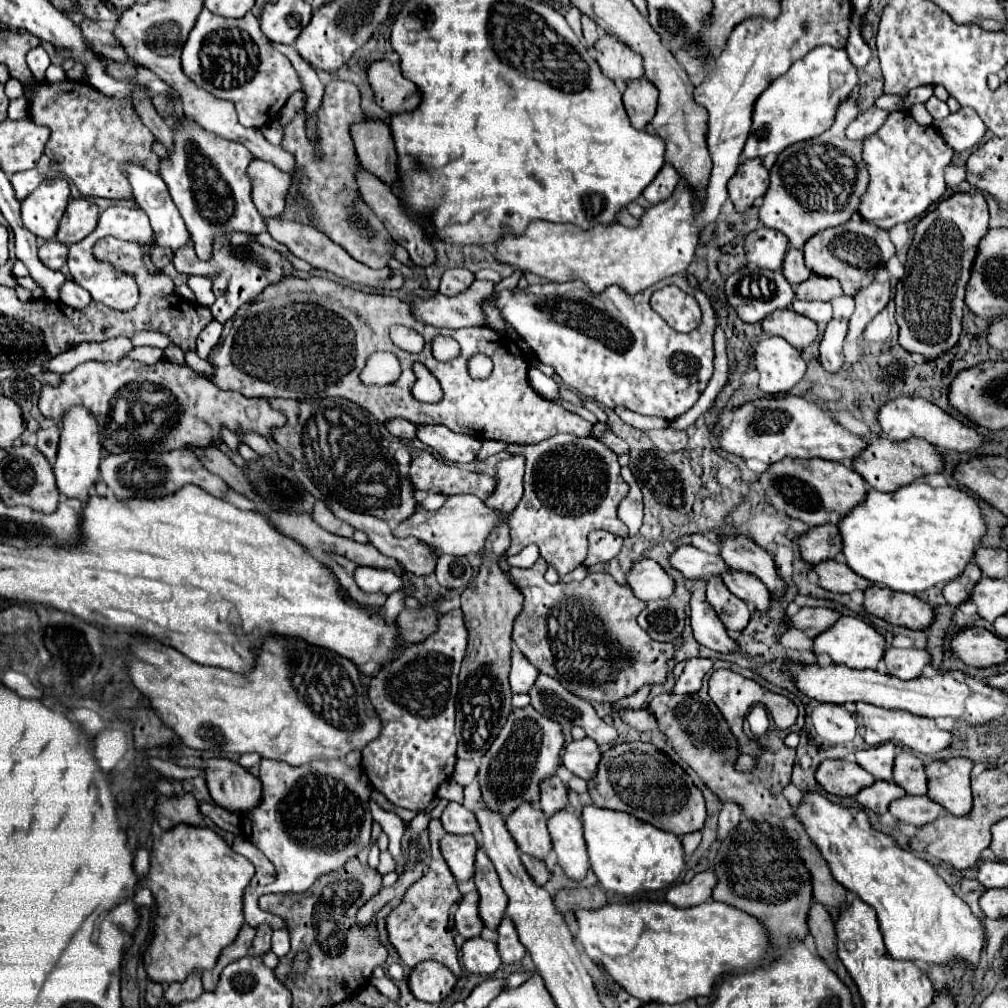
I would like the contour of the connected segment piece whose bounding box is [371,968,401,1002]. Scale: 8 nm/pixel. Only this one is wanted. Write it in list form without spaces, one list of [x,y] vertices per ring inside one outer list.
[[[375,968],[375,972],[371,974],[371,984],[383,994],[383,996],[387,996],[389,1000],[393,1000],[393,1002],[399,1002],[399,988],[395,986],[395,982],[383,972],[383,968]]]

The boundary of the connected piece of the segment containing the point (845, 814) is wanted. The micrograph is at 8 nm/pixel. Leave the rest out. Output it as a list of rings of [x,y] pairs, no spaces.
[[[815,790],[803,792],[803,800],[797,808],[793,808],[793,812],[795,818],[803,824],[811,842],[827,860],[833,878],[877,910],[877,920],[885,938],[887,952],[895,960],[923,960],[927,964],[945,964],[957,958],[967,960],[971,966],[977,966],[983,946],[983,926],[973,916],[969,906],[953,894],[953,890],[943,882],[943,878],[929,862],[917,858],[911,852],[905,852],[893,836],[875,830],[863,810],[835,804],[827,800],[825,794],[819,794]]]

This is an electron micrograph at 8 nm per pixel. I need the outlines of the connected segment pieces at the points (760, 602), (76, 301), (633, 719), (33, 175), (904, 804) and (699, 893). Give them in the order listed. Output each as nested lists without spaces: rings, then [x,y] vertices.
[[[731,570],[731,572],[723,574],[723,582],[735,596],[745,600],[753,608],[757,608],[757,610],[767,610],[769,608],[771,594],[761,580],[755,580],[755,576],[747,574],[747,572]]]
[[[69,280],[67,284],[63,284],[63,288],[61,288],[61,292],[59,292],[61,296],[61,302],[63,304],[67,304],[69,308],[73,308],[73,310],[85,310],[91,302],[93,302],[93,298],[91,298],[91,294],[87,292],[87,290],[83,290],[83,288],[79,288],[79,284],[75,284],[73,280]]]
[[[641,710],[641,714],[637,714],[637,712],[623,712],[623,720],[627,722],[627,724],[631,724],[633,728],[637,728],[637,730],[655,730],[657,728],[657,724],[655,724],[655,718],[651,716],[651,712],[649,710]]]
[[[35,168],[11,176],[11,184],[13,184],[15,196],[19,196],[19,200],[25,200],[41,182],[43,182],[43,178]]]
[[[903,796],[891,804],[889,812],[897,820],[901,820],[905,824],[913,824],[917,828],[921,828],[921,826],[933,822],[935,818],[939,818],[941,814],[945,814],[943,806],[933,802],[929,796]]]
[[[705,870],[695,874],[691,882],[681,882],[671,886],[665,894],[665,900],[679,908],[699,906],[711,898],[715,886],[717,886],[717,874],[713,870]]]

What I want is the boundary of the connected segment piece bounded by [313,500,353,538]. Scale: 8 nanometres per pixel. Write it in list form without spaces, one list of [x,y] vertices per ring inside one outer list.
[[[321,500],[315,502],[315,508],[313,508],[313,520],[315,520],[323,530],[327,530],[327,532],[331,532],[331,534],[347,536],[347,538],[353,534],[353,528],[351,528],[349,524],[345,524],[343,520],[335,518],[335,516],[327,510],[327,506],[325,506]]]

